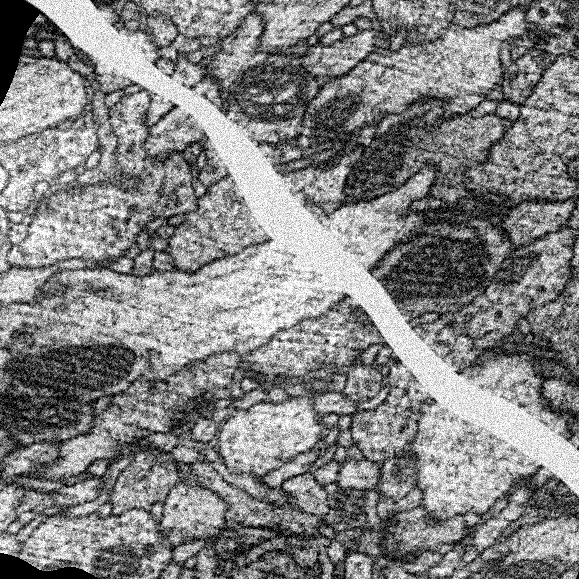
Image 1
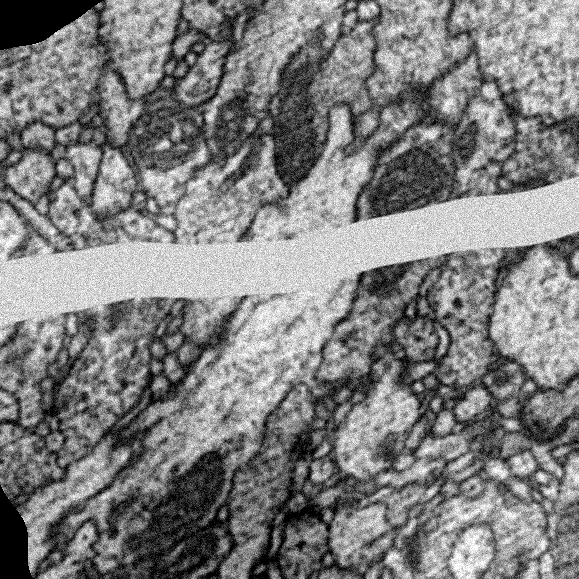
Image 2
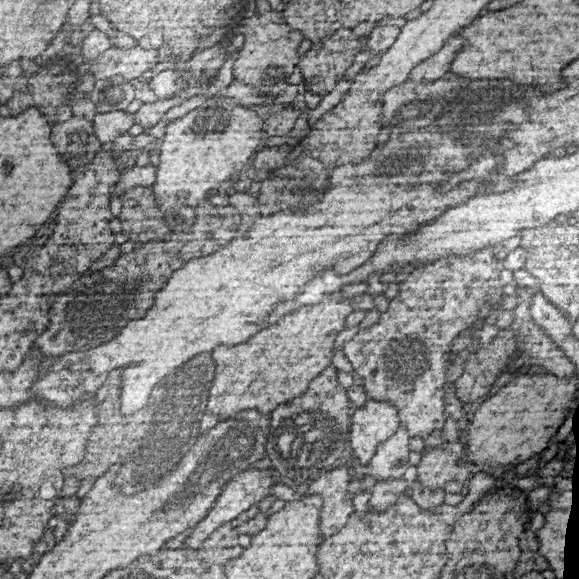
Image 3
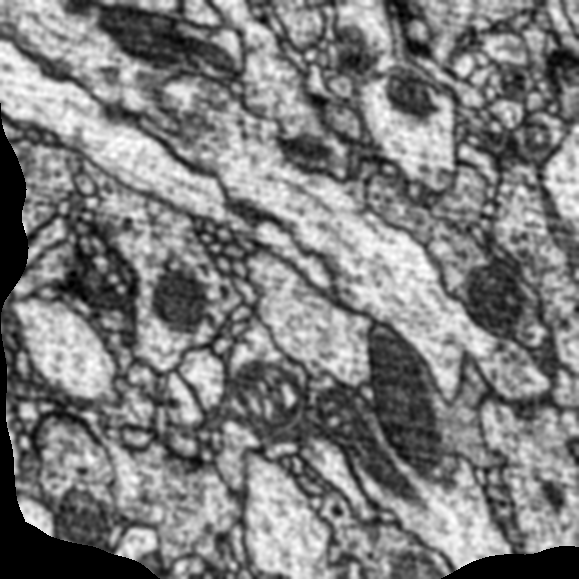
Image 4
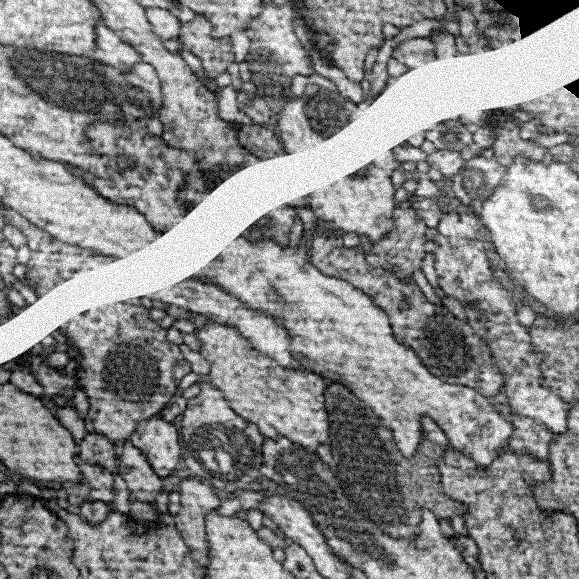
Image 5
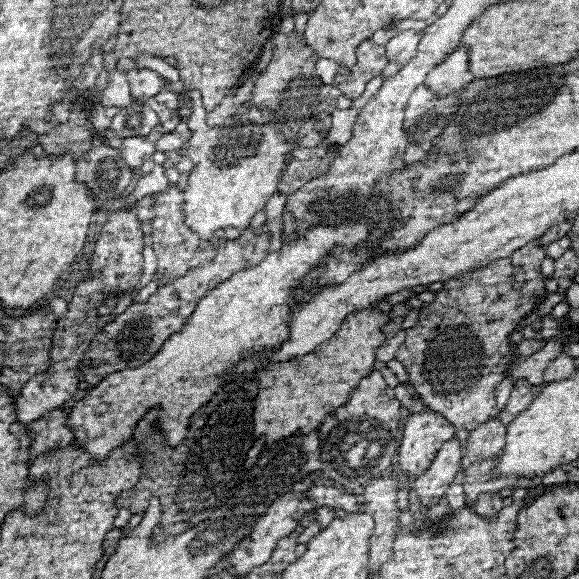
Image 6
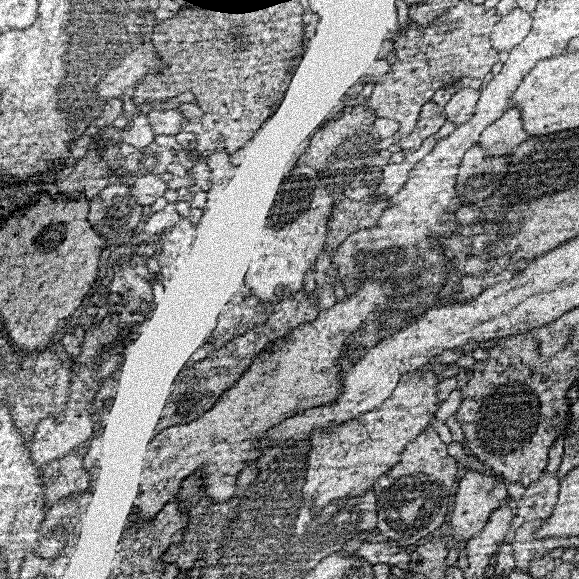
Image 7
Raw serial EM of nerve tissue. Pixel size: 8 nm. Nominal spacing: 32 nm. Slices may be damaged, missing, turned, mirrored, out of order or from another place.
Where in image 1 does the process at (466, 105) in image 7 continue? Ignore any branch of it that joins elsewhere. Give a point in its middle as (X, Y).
(90, 488)

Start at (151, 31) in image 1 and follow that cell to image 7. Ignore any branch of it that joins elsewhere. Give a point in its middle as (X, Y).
(540, 567)

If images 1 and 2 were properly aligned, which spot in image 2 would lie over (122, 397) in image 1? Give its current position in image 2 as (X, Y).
(235, 497)

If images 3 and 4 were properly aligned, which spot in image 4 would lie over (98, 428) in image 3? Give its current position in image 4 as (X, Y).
(474, 412)

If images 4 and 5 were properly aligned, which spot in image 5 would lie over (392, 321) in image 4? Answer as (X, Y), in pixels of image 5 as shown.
(343, 377)

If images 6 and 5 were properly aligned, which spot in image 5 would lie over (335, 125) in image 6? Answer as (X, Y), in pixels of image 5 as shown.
(232, 101)

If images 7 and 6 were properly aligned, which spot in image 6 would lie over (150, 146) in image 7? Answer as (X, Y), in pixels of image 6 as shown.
(131, 107)

